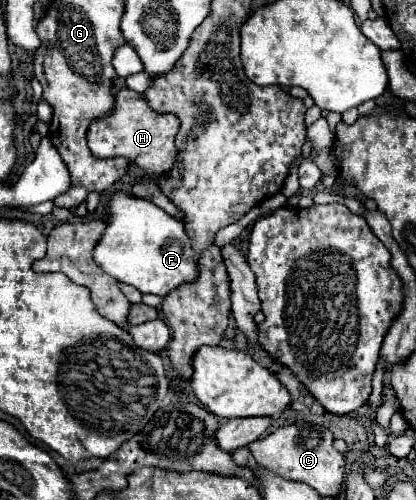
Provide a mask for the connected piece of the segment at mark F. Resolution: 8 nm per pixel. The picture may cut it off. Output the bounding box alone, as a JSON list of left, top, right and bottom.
[94,192,198,298]

